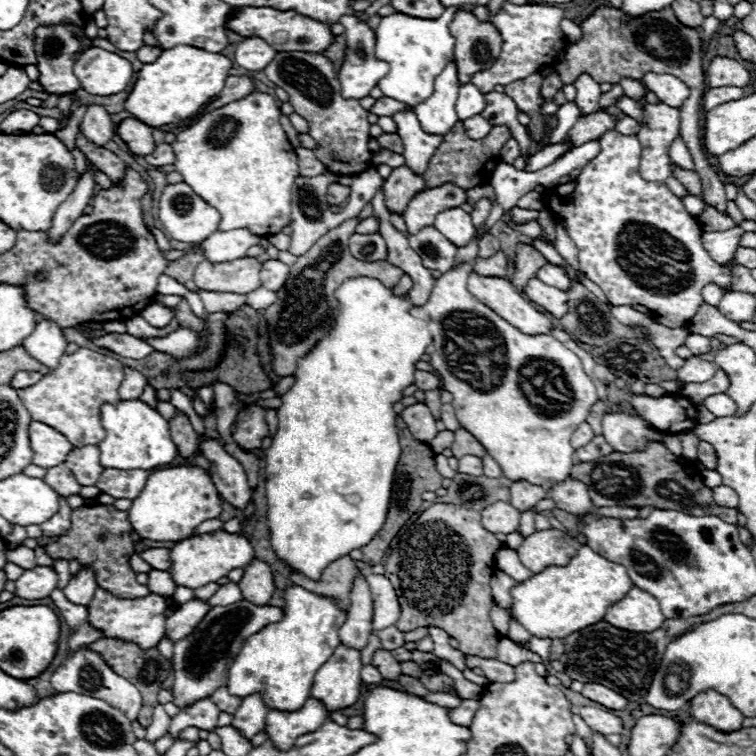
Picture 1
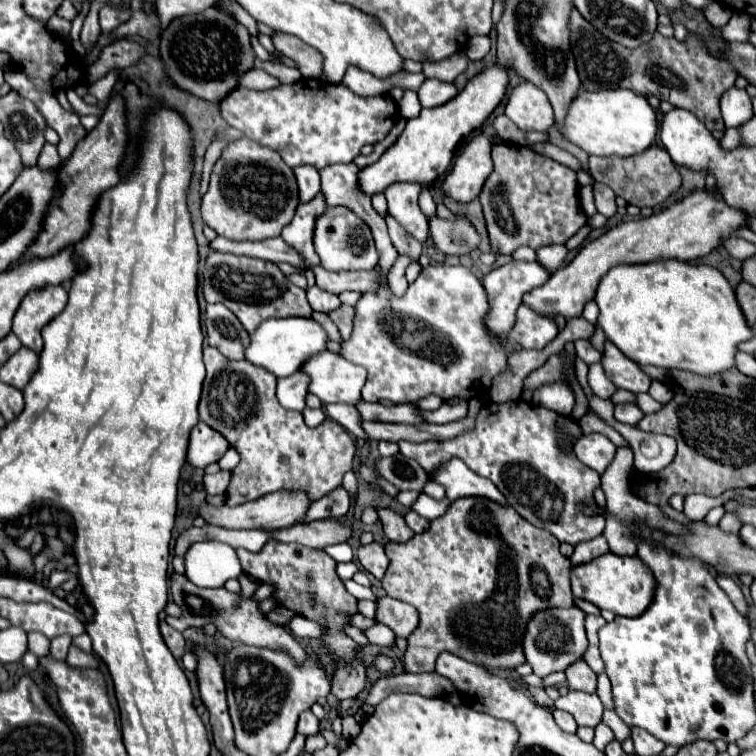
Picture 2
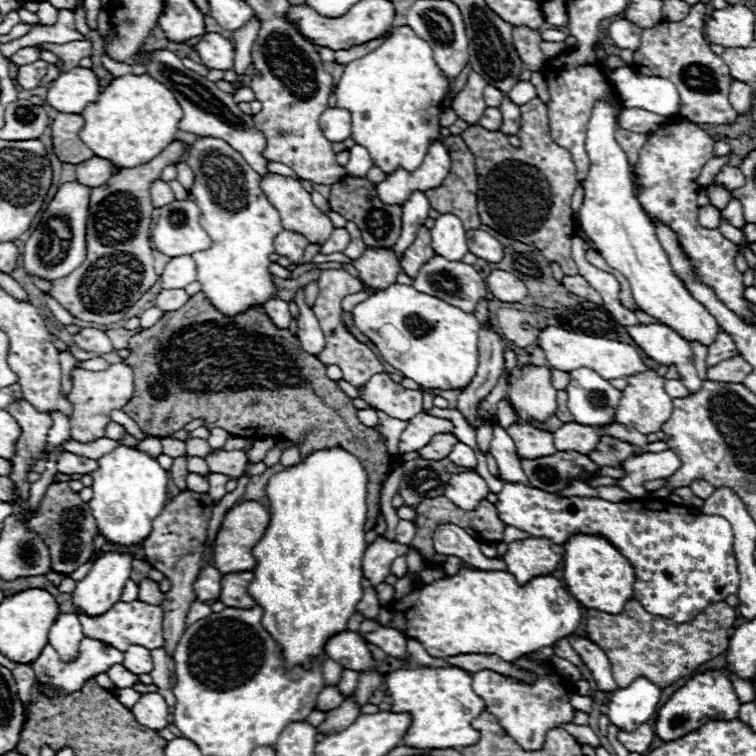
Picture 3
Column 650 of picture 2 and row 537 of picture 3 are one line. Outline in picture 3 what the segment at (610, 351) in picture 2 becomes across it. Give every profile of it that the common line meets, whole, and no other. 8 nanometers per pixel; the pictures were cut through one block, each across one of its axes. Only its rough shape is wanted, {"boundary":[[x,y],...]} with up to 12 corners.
{"boundary":[[382,536],[362,558],[364,578],[374,586],[390,576],[392,560],[408,546]]}

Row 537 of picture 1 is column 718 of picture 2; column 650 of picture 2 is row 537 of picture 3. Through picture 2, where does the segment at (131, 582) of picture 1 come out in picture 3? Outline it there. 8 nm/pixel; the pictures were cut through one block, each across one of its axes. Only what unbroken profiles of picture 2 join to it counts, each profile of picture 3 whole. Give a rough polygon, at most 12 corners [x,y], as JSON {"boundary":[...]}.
{"boundary":[[68,482],[50,484],[30,528],[54,572],[94,552],[96,520]]}

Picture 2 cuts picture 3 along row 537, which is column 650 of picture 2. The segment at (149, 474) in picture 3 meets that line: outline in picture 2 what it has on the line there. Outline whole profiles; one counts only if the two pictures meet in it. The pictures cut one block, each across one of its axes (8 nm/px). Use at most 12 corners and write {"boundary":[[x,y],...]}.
{"boundary":[[628,88],[580,90],[558,130],[588,154],[654,146],[658,118]]}

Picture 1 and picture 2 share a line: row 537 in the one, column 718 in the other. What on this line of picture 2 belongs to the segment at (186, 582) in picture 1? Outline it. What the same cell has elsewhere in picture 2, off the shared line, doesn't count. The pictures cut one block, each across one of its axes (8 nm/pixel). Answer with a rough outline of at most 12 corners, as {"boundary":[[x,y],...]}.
{"boundary":[[694,192],[622,222],[524,294],[540,316],[582,316],[618,264],[696,260],[746,216]]}

